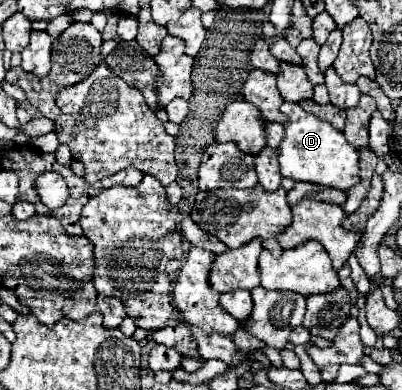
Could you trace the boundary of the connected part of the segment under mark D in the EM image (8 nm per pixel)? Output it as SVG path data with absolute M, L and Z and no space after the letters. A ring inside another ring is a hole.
M282 103L280 111L288 117L284 123L286 135L278 145L278 165L282 177L340 191L348 191L358 183L358 149L346 141L342 131L334 131L334 127L326 125L326 121L310 117L310 113L304 113L298 103Z

